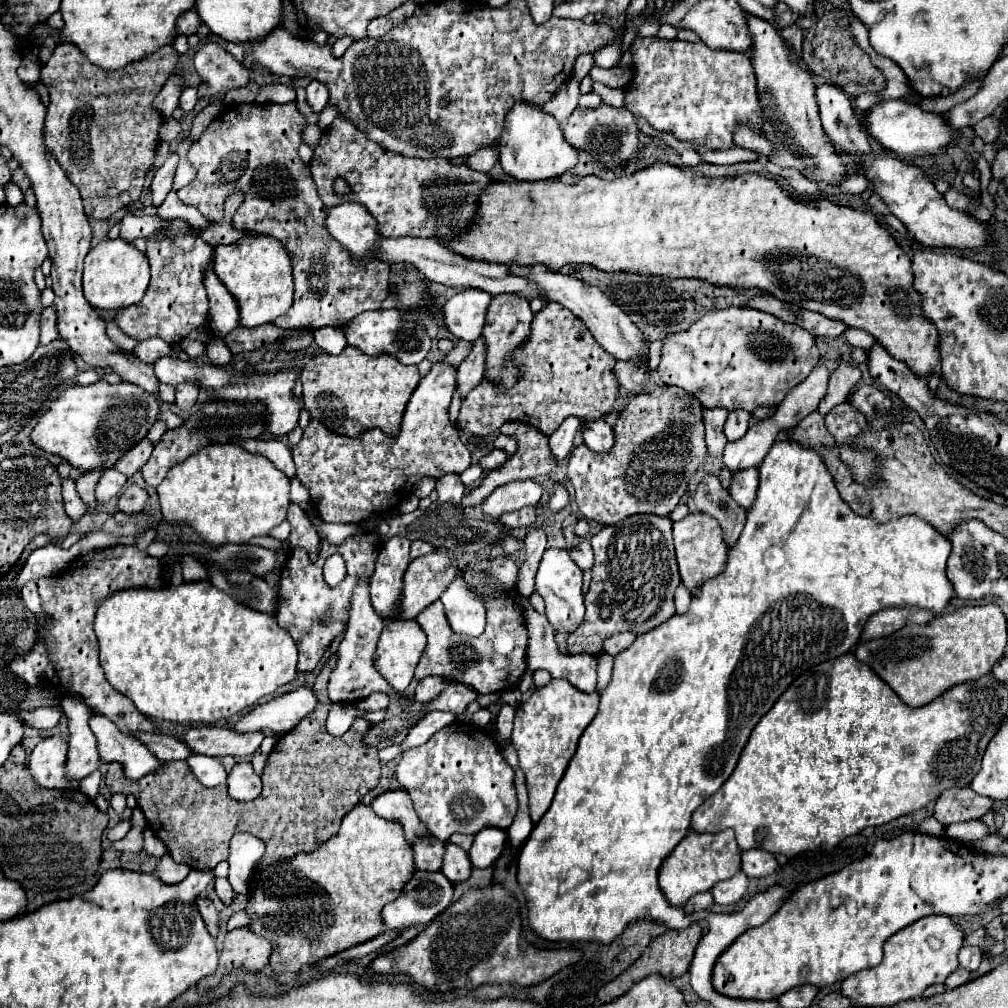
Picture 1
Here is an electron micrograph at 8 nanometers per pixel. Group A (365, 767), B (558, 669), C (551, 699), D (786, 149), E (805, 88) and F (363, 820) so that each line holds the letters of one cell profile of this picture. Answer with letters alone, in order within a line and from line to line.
A
B
C
D E
F

